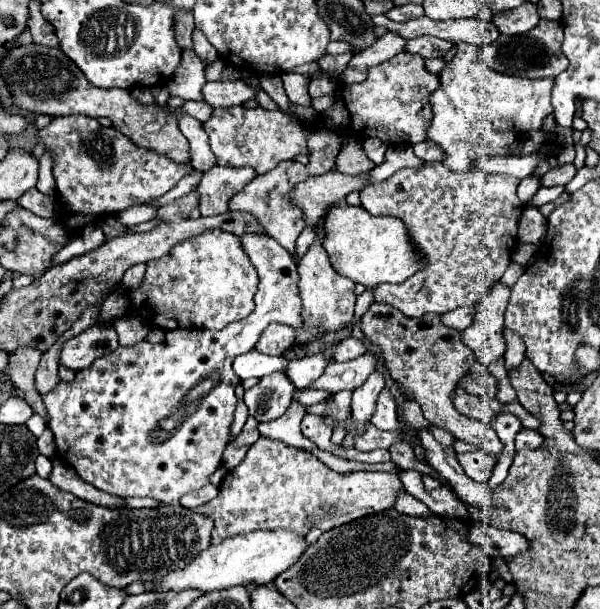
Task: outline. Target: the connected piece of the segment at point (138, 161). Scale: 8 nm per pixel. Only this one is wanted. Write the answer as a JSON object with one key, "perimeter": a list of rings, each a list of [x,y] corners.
{"perimeter":[[[89,116],[55,118],[47,128],[39,130],[39,140],[45,142],[47,150],[53,154],[57,194],[67,210],[61,220],[71,234],[89,224],[95,216],[117,214],[129,206],[163,196],[191,170],[191,166],[175,164],[167,156],[137,148],[127,136],[119,134],[115,128],[101,126]]]}

